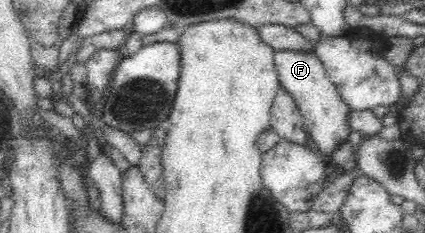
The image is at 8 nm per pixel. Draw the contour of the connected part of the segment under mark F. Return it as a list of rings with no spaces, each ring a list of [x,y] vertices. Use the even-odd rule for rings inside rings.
[[[275,50],[274,67],[278,75],[278,84],[292,95],[300,114],[304,117],[305,128],[312,142],[324,154],[332,154],[340,142],[346,142],[351,133],[348,129],[347,116],[350,107],[342,100],[325,71],[323,62],[314,50]]]

